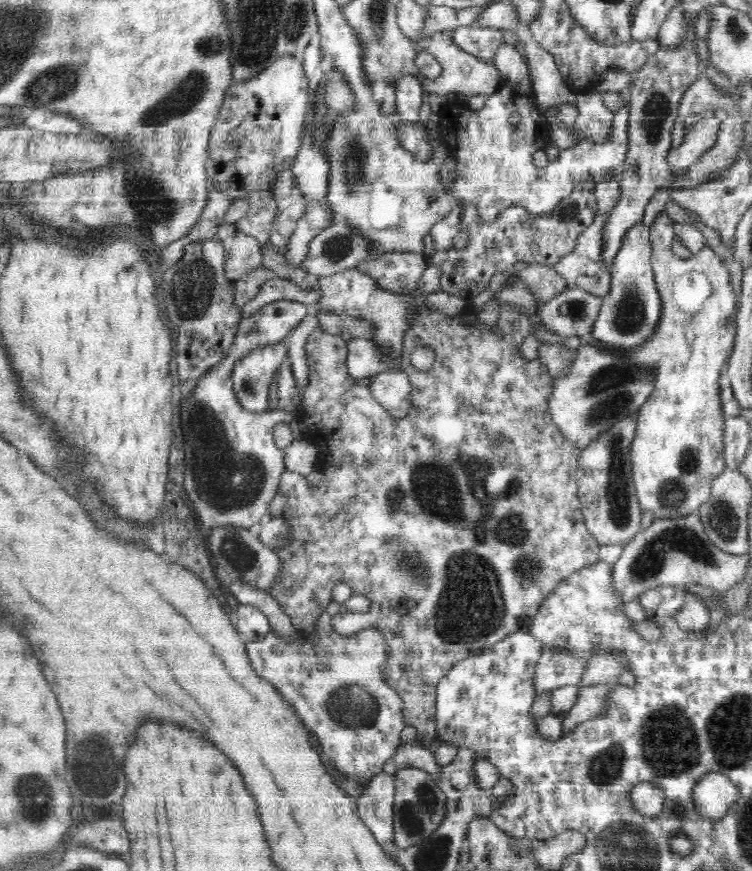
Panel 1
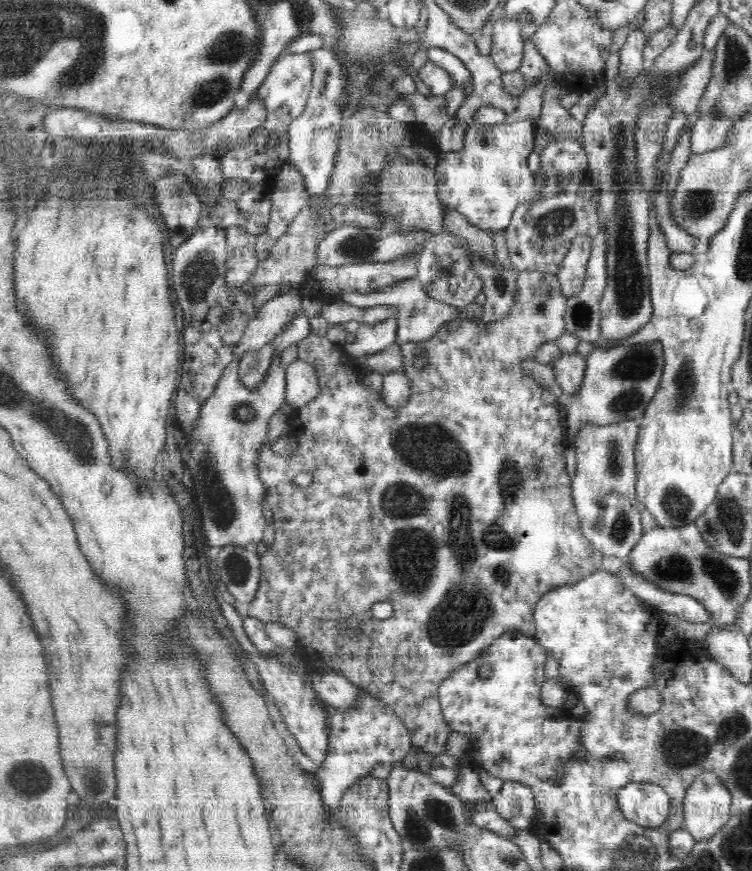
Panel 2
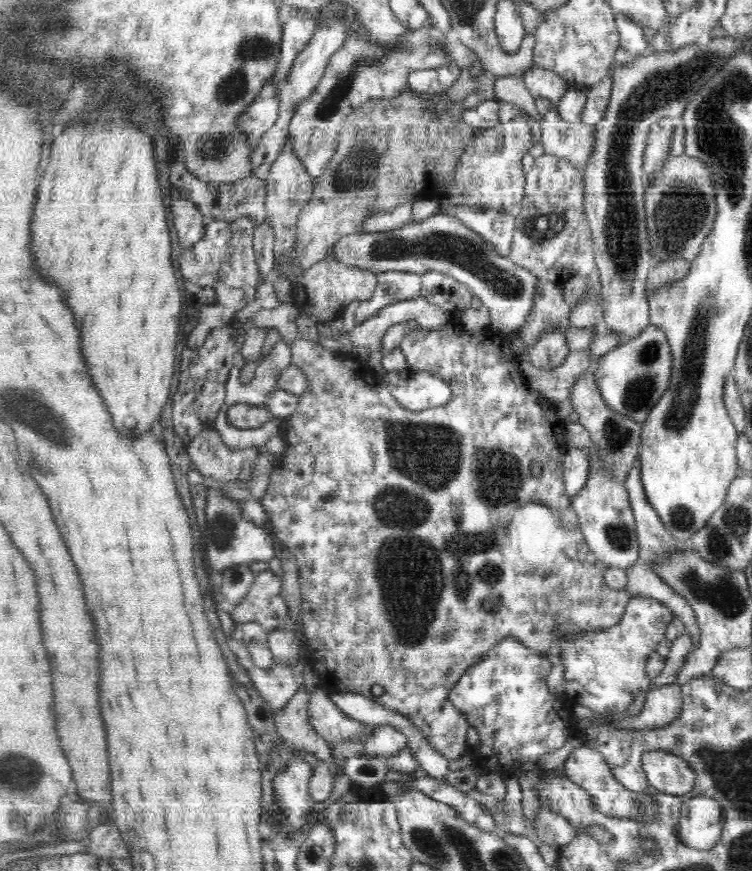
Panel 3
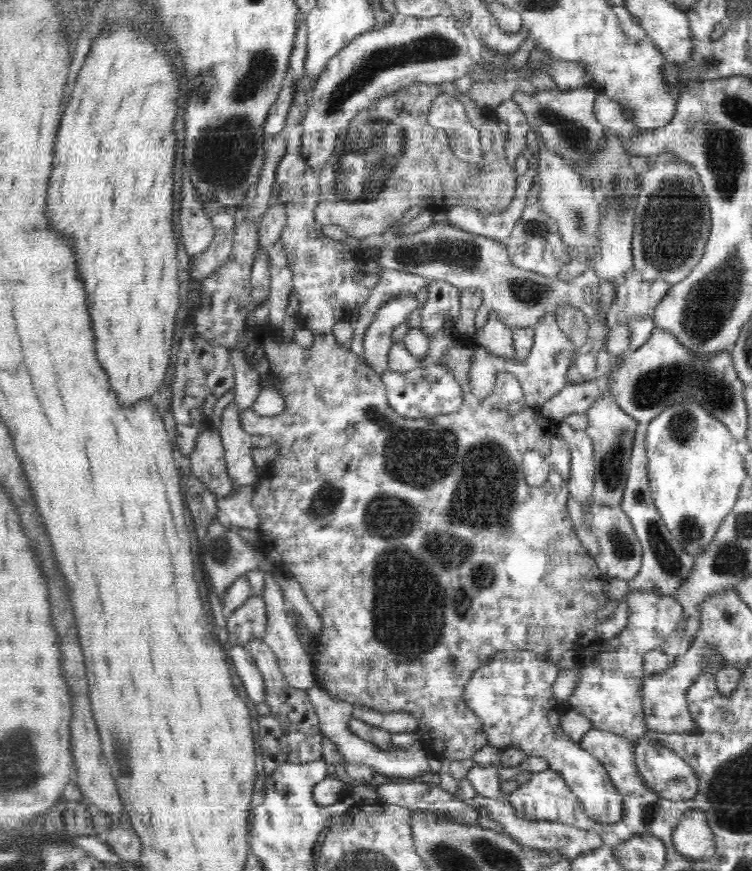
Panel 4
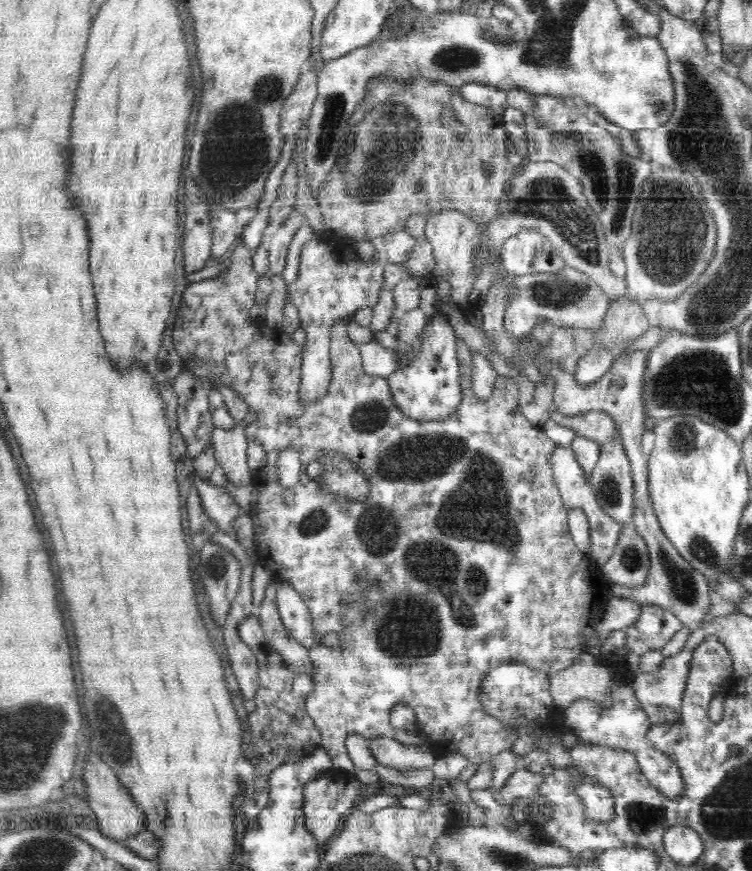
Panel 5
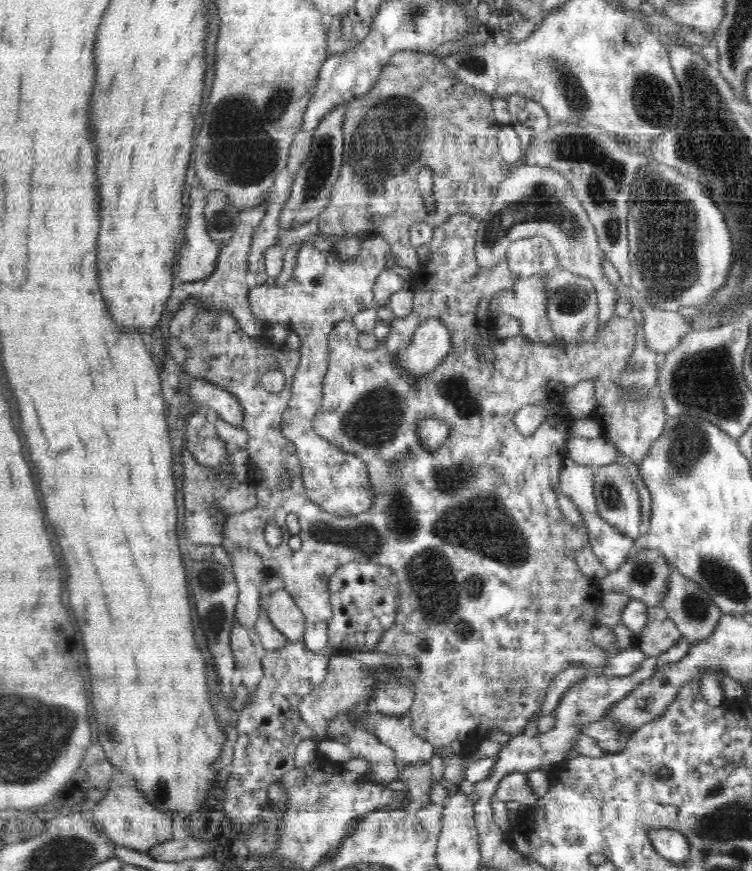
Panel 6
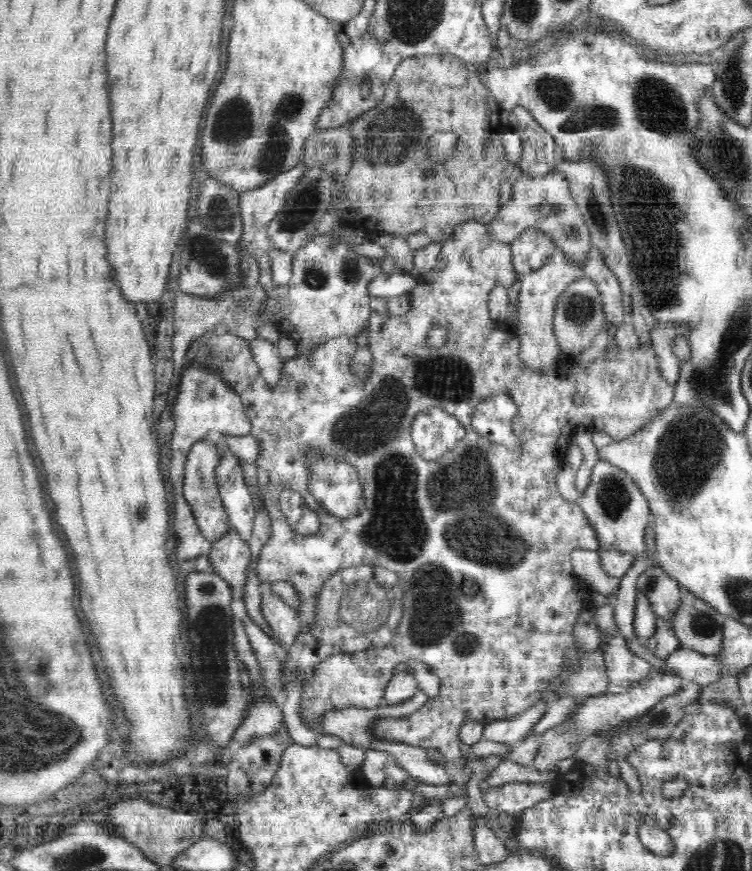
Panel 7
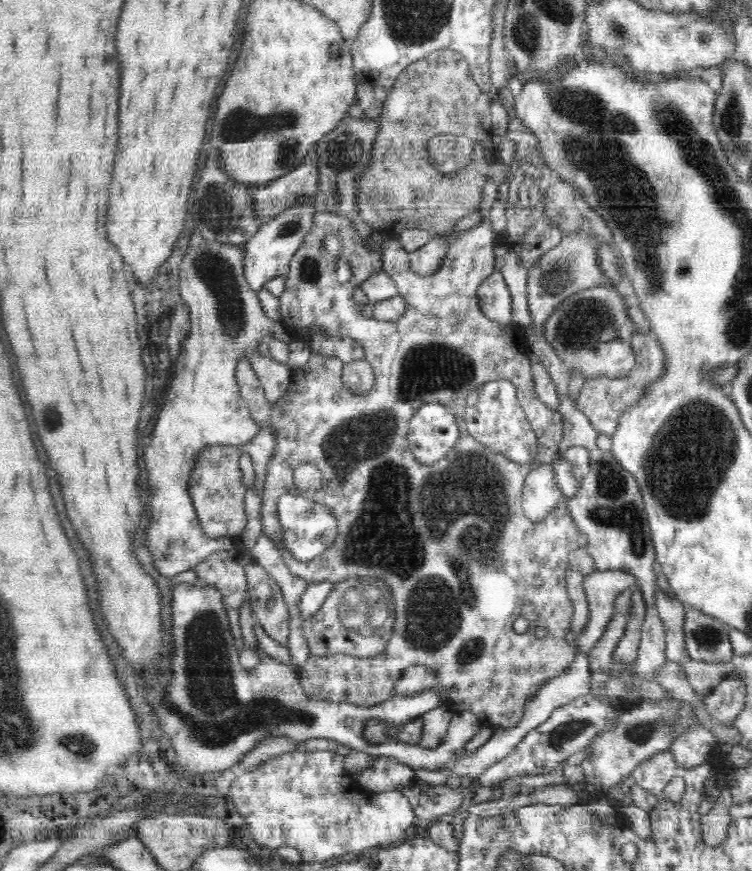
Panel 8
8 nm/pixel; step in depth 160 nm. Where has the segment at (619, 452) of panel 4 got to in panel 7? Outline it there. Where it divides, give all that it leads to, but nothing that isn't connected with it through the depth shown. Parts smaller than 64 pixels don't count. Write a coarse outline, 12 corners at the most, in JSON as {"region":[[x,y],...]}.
{"region":[[601,458],[575,503],[601,550],[645,554],[653,516],[625,470]]}

